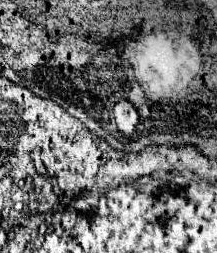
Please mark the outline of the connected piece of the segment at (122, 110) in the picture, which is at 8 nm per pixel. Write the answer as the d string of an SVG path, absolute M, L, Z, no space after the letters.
M121 99L113 107L113 115L115 115L115 121L117 121L117 127L119 127L121 135L129 139L133 135L133 131L135 131L137 121L139 121L135 105L131 101L127 101L127 99Z

